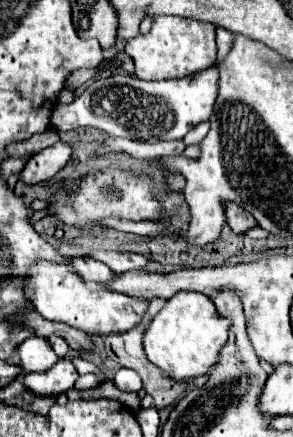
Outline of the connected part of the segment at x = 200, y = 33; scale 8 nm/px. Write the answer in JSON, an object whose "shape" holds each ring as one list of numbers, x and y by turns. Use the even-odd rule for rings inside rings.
{"shape":[[156,16,148,34,140,34,126,42,124,52,134,60,134,74,142,80,164,80,184,78,198,74,216,64,216,26,194,18,178,16]]}

